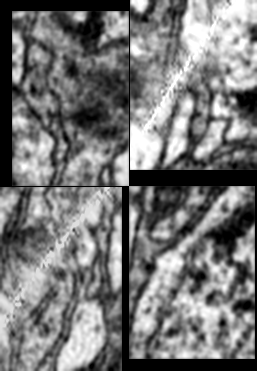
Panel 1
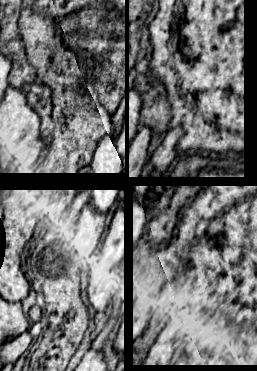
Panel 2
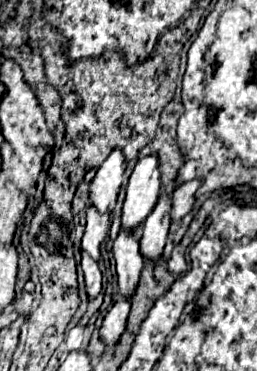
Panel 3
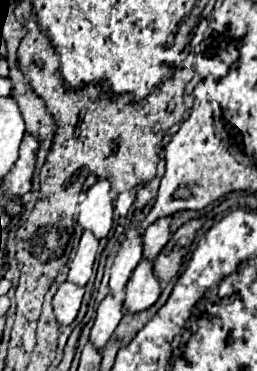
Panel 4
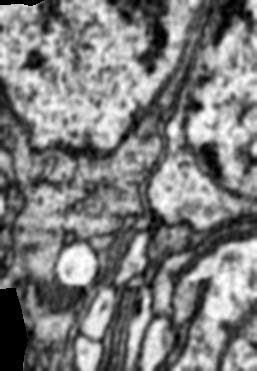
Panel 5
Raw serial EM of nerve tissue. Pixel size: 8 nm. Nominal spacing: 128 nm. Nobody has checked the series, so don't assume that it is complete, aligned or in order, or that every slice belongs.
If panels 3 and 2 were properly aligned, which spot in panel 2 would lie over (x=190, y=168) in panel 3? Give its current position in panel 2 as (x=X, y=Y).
(x=154, y=139)

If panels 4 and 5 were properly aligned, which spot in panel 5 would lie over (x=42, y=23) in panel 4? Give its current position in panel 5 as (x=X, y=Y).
(x=8, y=73)

